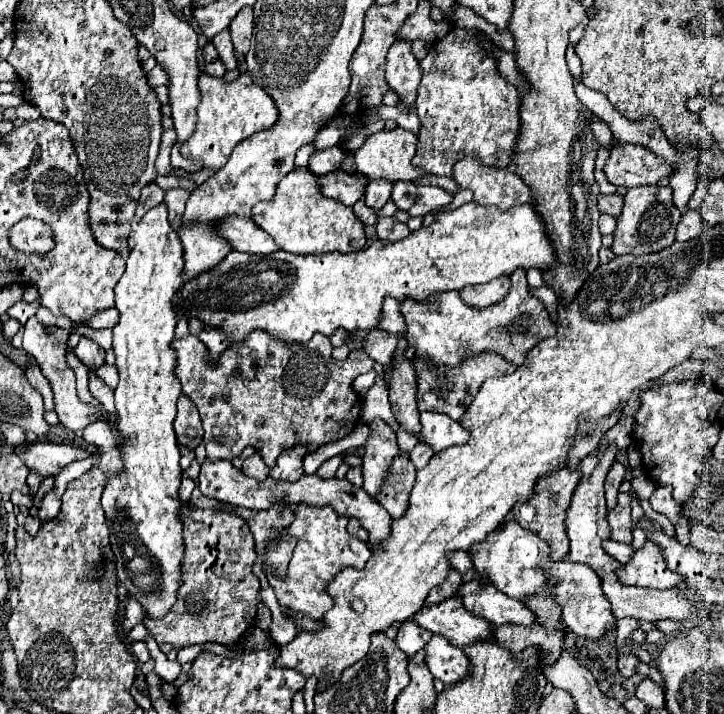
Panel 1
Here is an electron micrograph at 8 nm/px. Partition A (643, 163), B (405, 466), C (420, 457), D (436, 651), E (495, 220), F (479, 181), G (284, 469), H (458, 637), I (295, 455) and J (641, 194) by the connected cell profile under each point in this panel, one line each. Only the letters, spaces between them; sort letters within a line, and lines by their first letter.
A
B
C
D
E
F
G I
H
J

